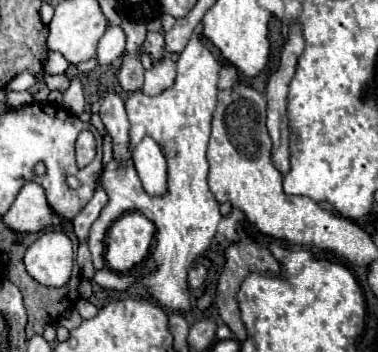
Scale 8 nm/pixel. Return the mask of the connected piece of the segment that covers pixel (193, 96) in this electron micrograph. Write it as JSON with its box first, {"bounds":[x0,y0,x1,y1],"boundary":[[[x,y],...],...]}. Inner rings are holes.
{"bounds":[88,24,222,312],"boundary":[[[202,24],[196,26],[188,46],[184,48],[176,64],[178,64],[178,76],[172,88],[152,98],[144,96],[142,92],[134,92],[126,100],[126,112],[132,126],[130,128],[132,148],[148,134],[164,148],[164,154],[168,156],[168,192],[160,198],[150,198],[140,188],[140,178],[132,168],[132,160],[124,164],[112,160],[102,176],[102,186],[108,192],[108,204],[92,224],[88,248],[92,252],[94,268],[104,268],[104,238],[110,224],[128,210],[140,210],[146,218],[150,218],[158,226],[152,254],[146,260],[146,266],[154,266],[156,272],[152,272],[146,278],[140,278],[130,288],[130,292],[138,294],[148,292],[162,306],[168,306],[176,312],[188,312],[190,310],[188,268],[208,248],[222,218],[220,204],[214,200],[206,184],[208,176],[206,148],[210,138],[210,122],[216,108],[216,94],[218,94],[216,84],[218,84],[220,62],[202,42]]]}

